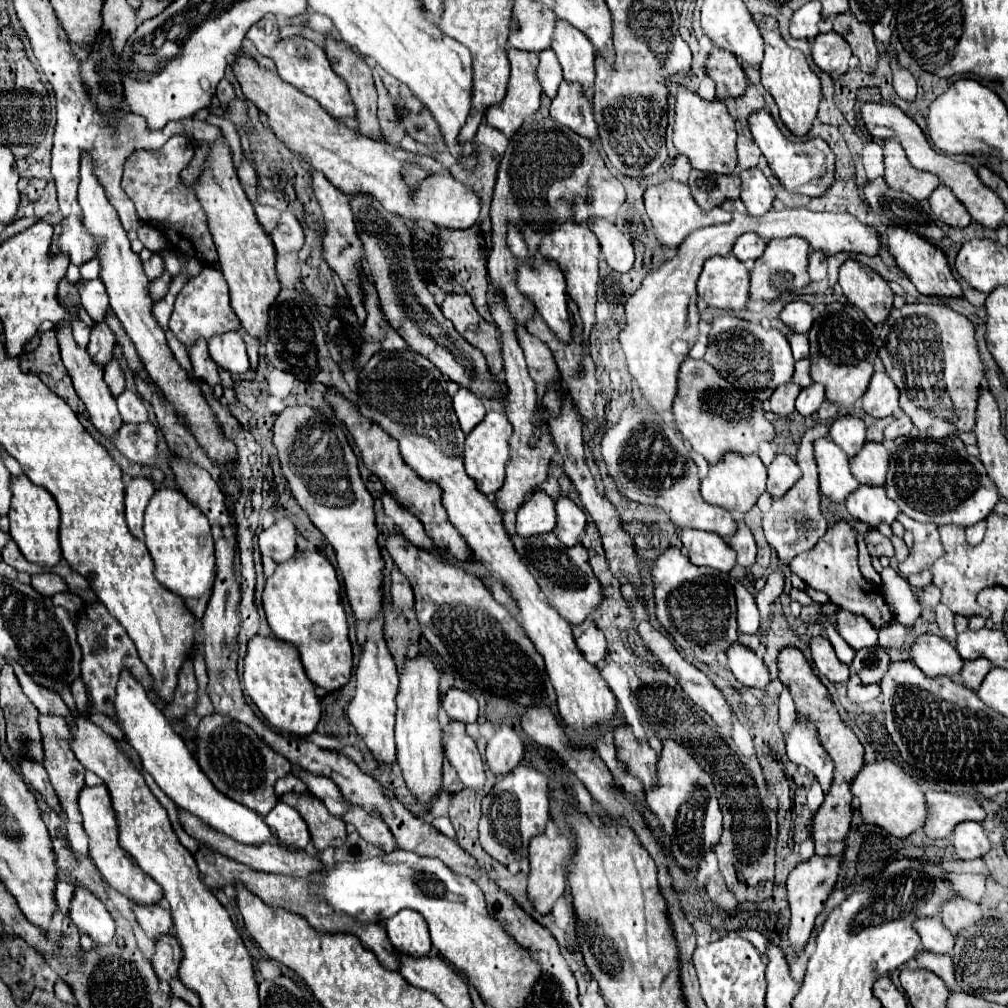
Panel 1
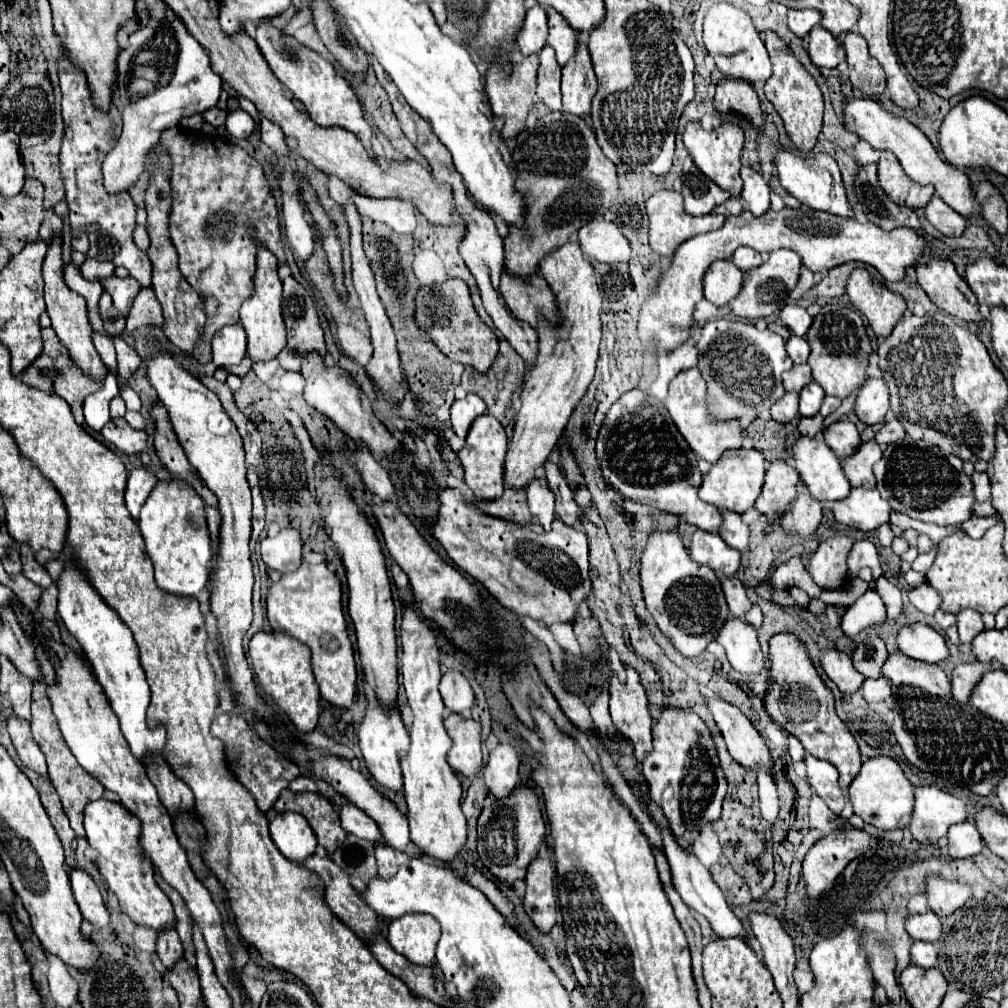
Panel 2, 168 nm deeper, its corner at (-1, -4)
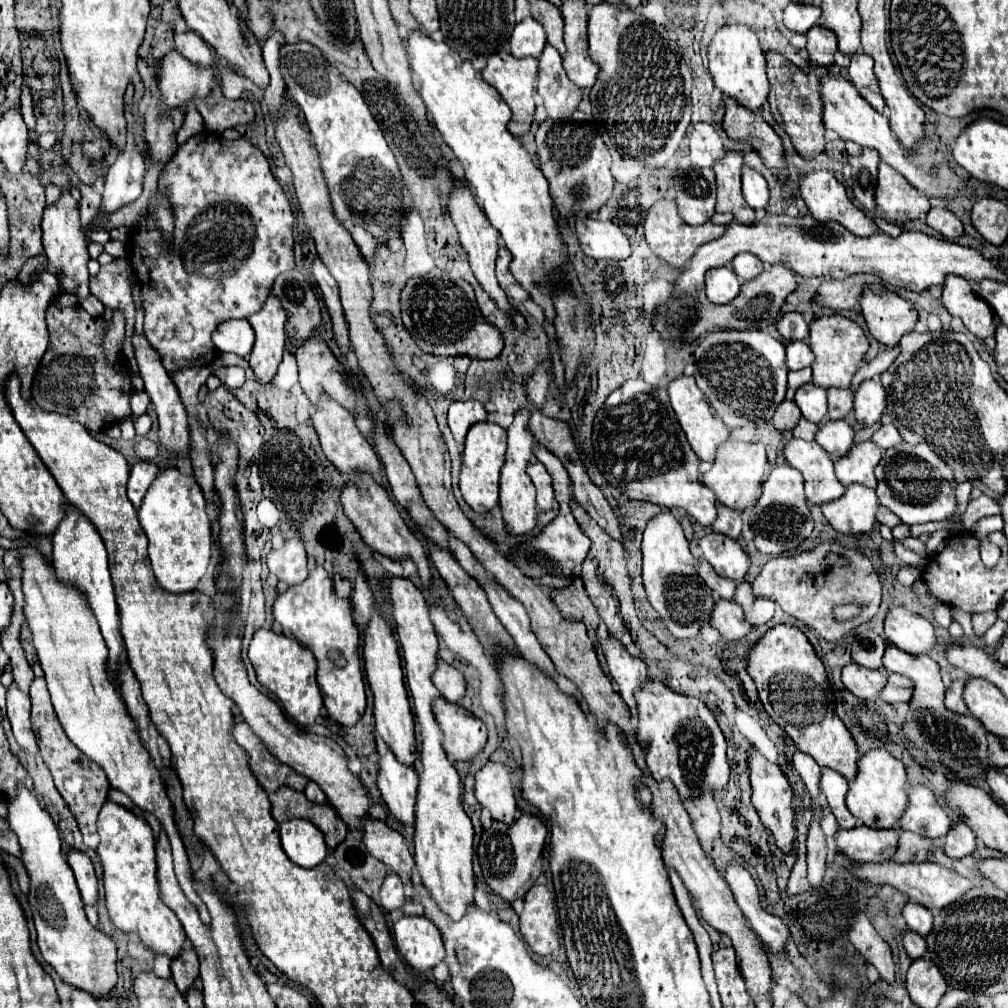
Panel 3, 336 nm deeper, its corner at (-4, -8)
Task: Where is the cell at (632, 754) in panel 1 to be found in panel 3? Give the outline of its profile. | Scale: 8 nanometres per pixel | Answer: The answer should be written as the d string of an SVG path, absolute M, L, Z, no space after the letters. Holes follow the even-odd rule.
M609 636L607 640L599 640L607 666L609 666L609 674L613 678L613 682L617 684L617 692L619 696L627 702L631 716L637 714L637 706L635 706L635 690L641 688L649 676L647 676L647 666L645 662L633 658L617 638Z

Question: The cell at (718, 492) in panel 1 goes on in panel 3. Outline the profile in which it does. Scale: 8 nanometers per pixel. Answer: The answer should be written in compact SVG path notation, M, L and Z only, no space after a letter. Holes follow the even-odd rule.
M729 440L721 444L721 450L717 450L713 468L703 474L703 484L715 492L717 502L741 512L759 500L765 468L767 468L767 454L763 444L745 444Z

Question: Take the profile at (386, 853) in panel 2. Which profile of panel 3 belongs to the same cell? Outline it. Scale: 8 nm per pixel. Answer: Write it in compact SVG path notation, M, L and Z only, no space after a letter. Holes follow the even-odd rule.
M389 872L385 876L385 882L381 886L381 904L385 912L391 912L405 904L405 884L395 872Z

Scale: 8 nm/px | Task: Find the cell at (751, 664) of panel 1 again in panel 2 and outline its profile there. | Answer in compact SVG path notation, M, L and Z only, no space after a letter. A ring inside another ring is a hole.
M730 616L722 630L718 630L716 640L724 646L730 664L738 672L760 672L764 668L756 630L744 618Z

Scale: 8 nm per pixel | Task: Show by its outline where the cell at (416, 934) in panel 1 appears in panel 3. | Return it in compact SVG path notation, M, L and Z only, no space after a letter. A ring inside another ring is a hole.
M403 916L393 924L393 940L401 958L417 974L425 974L445 958L441 934L427 918Z

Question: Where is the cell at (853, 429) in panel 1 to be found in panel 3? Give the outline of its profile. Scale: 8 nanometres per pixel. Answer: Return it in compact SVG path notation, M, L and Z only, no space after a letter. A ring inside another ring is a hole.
M835 420L835 422L825 422L819 424L819 432L815 440L819 446L823 446L831 458L841 458L847 456L849 450L853 448L853 428L845 420Z

